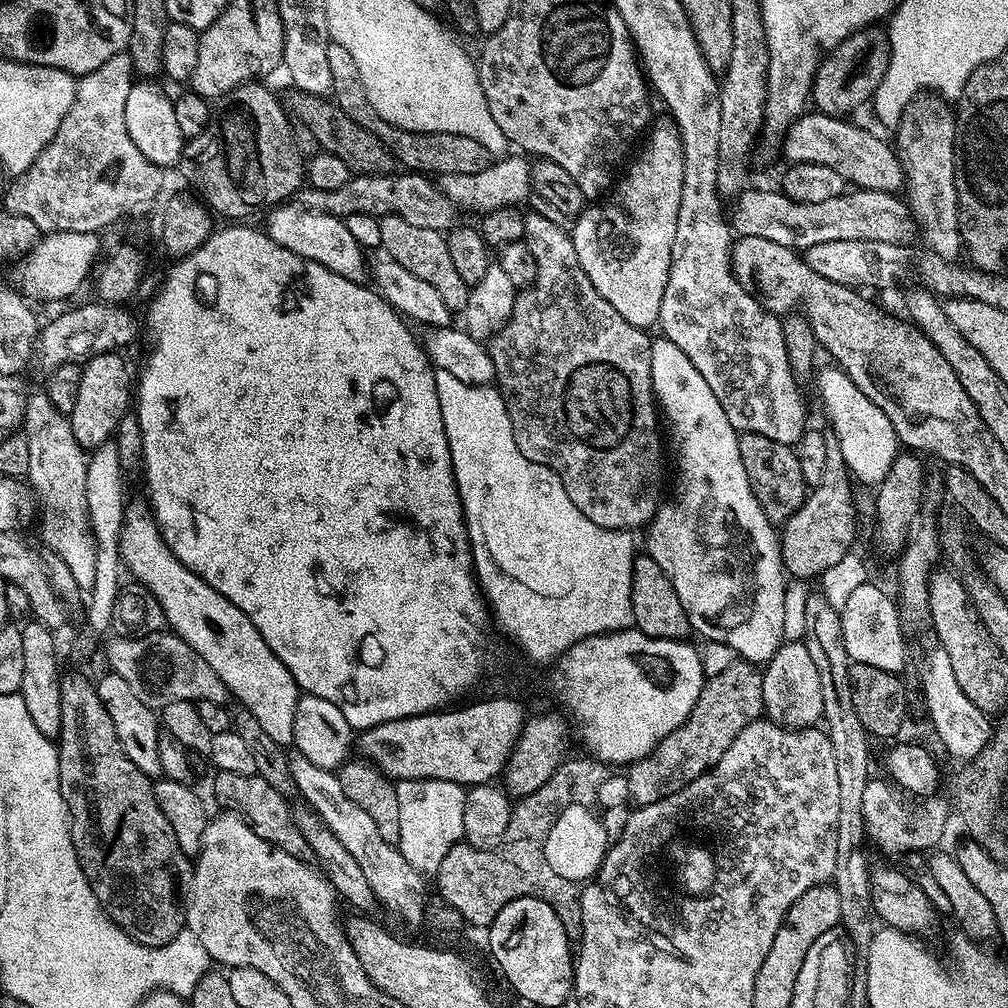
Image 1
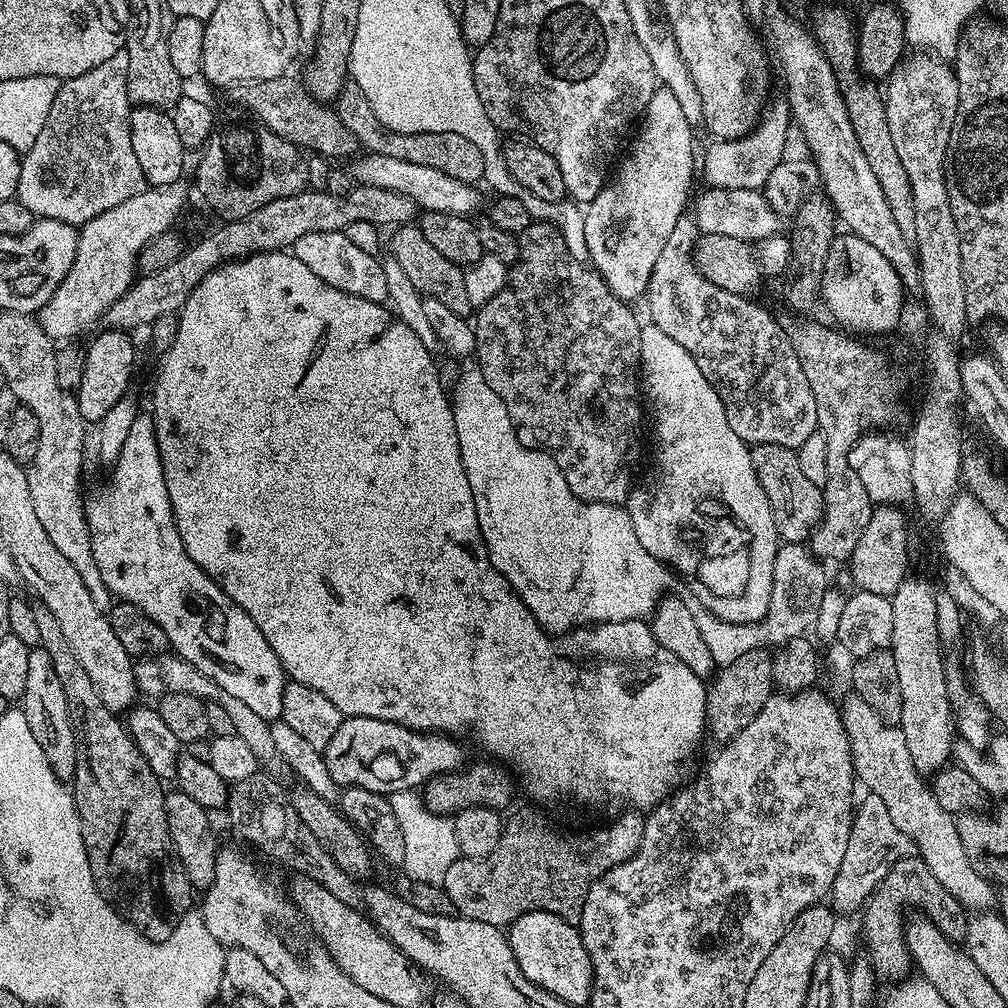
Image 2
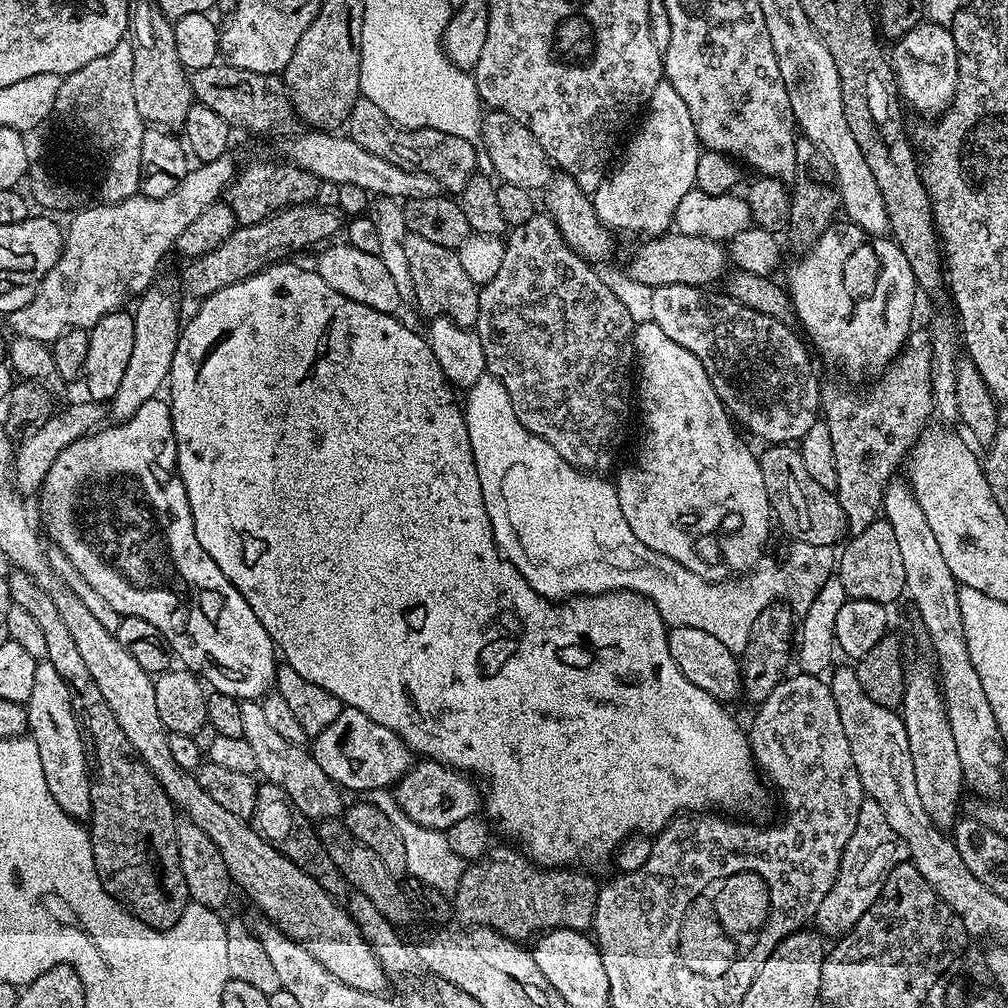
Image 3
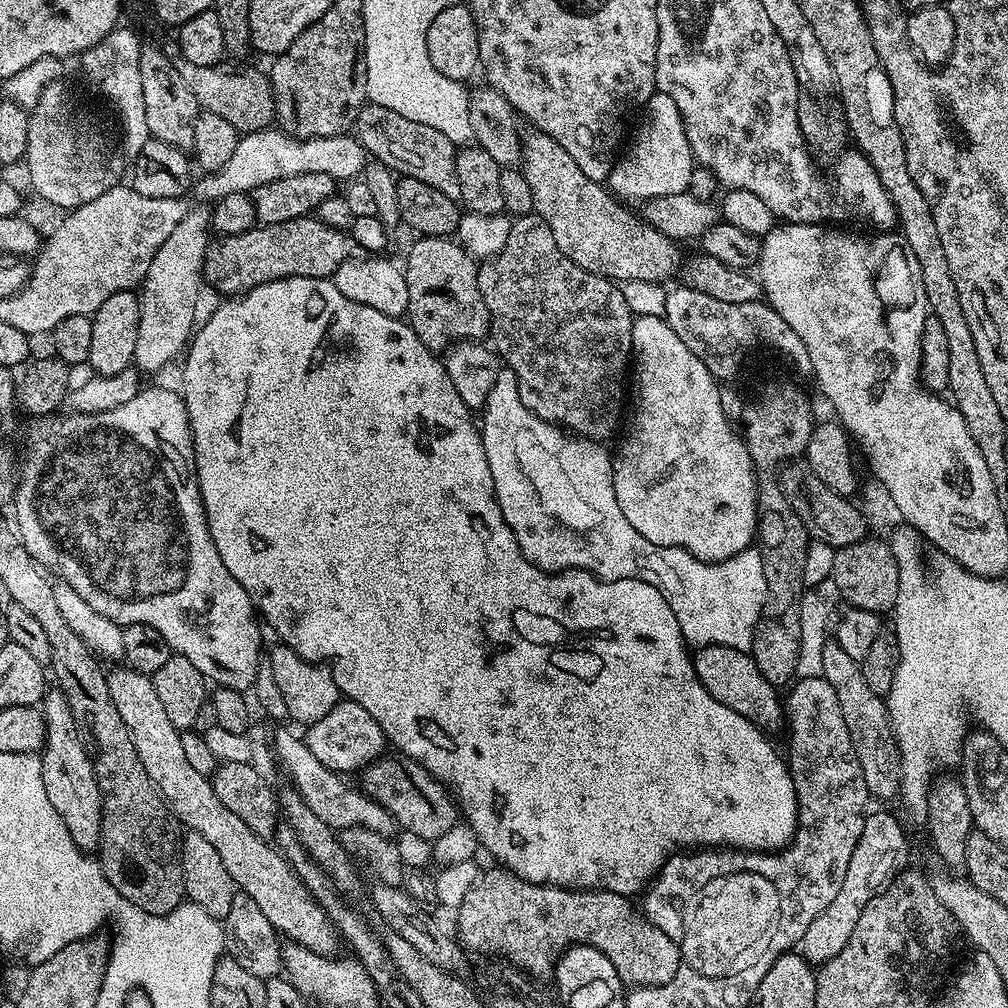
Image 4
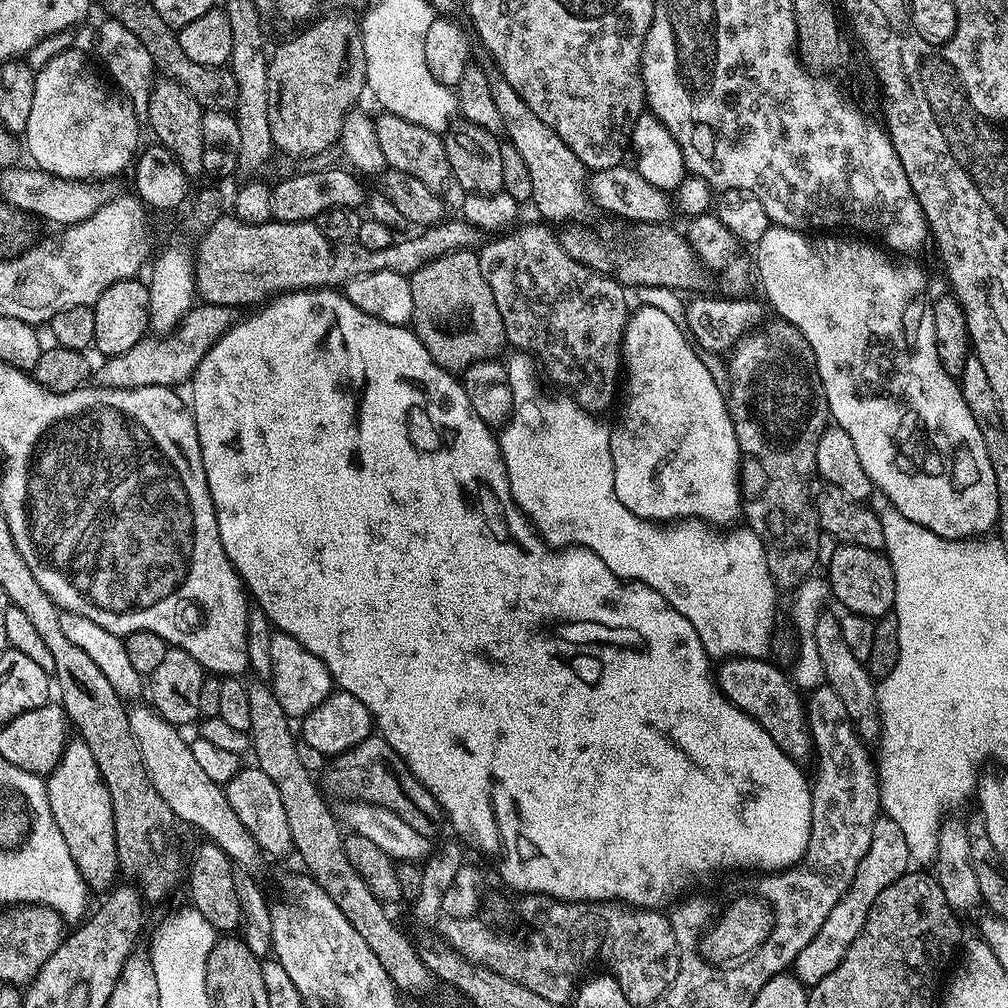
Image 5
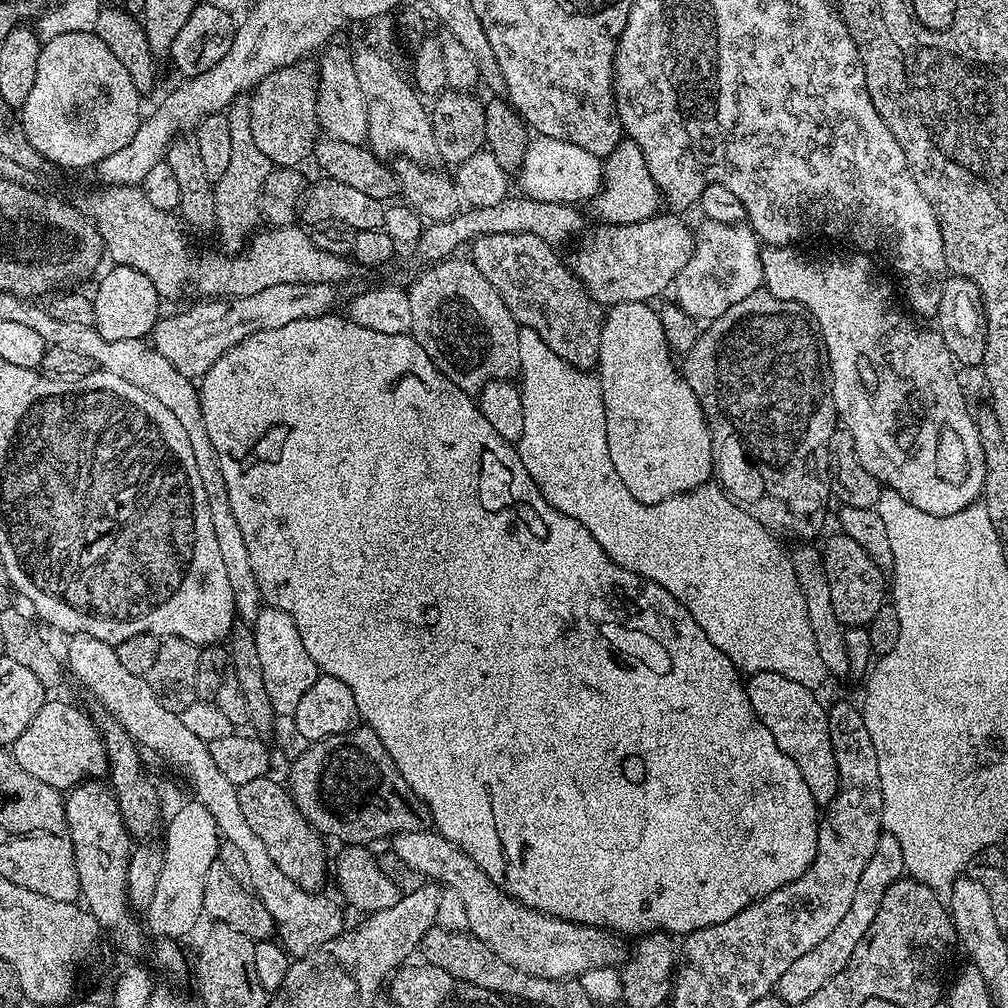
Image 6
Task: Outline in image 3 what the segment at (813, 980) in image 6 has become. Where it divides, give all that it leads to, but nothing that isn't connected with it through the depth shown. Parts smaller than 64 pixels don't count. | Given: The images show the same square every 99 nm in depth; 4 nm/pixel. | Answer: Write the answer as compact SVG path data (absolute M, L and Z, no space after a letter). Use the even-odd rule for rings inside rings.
M865 798L862 810L858 810L858 826L854 826L854 834L850 834L850 842L846 842L834 886L830 886L826 898L818 902L815 927L825 937L839 938L848 935L858 918L862 918L862 914L866 914L866 910L874 906L890 870L894 870L894 866L899 864L909 863L909 860L906 842L902 842L902 838L894 834L890 822L886 822L886 814L882 814L882 806Z

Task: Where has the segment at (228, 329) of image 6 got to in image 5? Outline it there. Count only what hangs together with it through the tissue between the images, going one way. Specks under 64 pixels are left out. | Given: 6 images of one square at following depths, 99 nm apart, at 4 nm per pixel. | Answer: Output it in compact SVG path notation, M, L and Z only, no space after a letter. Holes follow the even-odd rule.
M197 303L191 307L181 318L179 324L167 334L157 335L157 340L145 338L139 340L130 350L126 350L117 356L107 357L103 361L104 365L100 369L95 369L94 380L97 385L106 388L141 388L142 386L180 386L180 383L191 381L196 368L202 362L202 358L211 348L224 336L224 333L232 327L234 323L233 309L217 304Z

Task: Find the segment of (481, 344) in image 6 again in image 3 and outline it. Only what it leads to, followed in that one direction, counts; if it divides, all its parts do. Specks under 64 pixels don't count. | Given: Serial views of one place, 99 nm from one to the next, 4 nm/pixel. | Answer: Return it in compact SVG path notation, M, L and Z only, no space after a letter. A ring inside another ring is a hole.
M408 234L405 238L405 252L414 286L415 306L420 307L428 318L445 316L458 326L475 329L480 309L480 288L470 278L470 274L466 274L459 251Z

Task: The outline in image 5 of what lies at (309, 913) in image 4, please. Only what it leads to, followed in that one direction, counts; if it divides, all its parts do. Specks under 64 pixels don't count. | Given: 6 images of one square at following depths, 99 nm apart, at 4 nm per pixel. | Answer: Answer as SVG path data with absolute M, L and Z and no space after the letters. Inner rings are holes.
M151 706L145 708L128 708L130 718L130 734L138 742L138 750L142 750L142 762L146 766L146 774L150 782L154 782L154 790L162 794L162 802L170 806L177 821L194 826L211 843L217 844L228 859L233 862L248 862L252 855L257 855L258 849L254 838L238 822L238 814L230 810L230 802L224 796L224 788L215 784L202 771L194 759L191 743L180 737L181 729L169 720L164 720L156 709Z

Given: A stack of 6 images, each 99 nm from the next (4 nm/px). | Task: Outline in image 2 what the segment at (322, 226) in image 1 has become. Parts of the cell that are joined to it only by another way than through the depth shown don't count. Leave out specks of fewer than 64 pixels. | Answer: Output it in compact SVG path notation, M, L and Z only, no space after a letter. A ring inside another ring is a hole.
M344 231L306 234L298 238L294 245L294 255L302 262L306 262L306 266L310 266L310 270L314 270L314 274L318 274L322 282L346 294L366 298L375 304L384 304L388 300L386 275L383 274L381 261L375 256L365 254L363 250L358 250L358 246L354 246L350 238L346 238Z

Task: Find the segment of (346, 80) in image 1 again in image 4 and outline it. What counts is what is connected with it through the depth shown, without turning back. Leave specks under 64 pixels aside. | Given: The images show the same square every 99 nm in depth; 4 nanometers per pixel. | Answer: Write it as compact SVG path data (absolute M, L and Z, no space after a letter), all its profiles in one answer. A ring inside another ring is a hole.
M369 102L358 114L354 135L375 163L384 165L400 176L418 178L418 182L426 182L426 186L442 190L446 198L459 201L460 183L458 170L455 169L458 148L450 142L450 138L446 138L446 134L442 134L442 130L434 130L434 126L422 126L422 122L410 122L410 118L402 118L402 114L386 110L386 106Z

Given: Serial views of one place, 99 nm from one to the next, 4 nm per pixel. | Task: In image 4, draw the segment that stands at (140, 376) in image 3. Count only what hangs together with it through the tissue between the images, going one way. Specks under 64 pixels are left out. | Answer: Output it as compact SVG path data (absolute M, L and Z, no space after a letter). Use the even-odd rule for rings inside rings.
M204 202L193 205L174 228L158 253L151 259L150 268L142 281L139 295L140 312L138 338L135 339L133 363L141 372L156 372L183 353L191 339L196 321L198 294L204 282L205 252L210 243L211 207Z

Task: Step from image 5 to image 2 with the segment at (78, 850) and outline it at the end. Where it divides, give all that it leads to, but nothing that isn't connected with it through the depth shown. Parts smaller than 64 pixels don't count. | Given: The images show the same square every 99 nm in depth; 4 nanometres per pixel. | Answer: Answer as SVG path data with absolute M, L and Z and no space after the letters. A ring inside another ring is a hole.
M39 646L33 647L30 651L22 711L26 718L26 726L30 726L30 734L34 734L38 746L42 746L42 754L46 754L46 762L50 762L54 774L62 782L71 781L76 774L78 737L76 729L72 727L72 719L66 706L66 693L62 690L62 681L54 671L50 654L46 654L46 650Z

